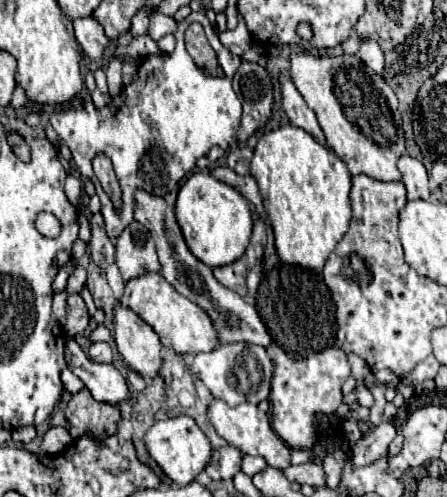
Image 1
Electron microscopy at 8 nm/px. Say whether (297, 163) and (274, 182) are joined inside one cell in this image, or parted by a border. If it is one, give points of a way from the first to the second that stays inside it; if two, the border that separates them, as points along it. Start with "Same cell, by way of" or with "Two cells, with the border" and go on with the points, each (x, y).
Same cell, by way of (274, 176)

